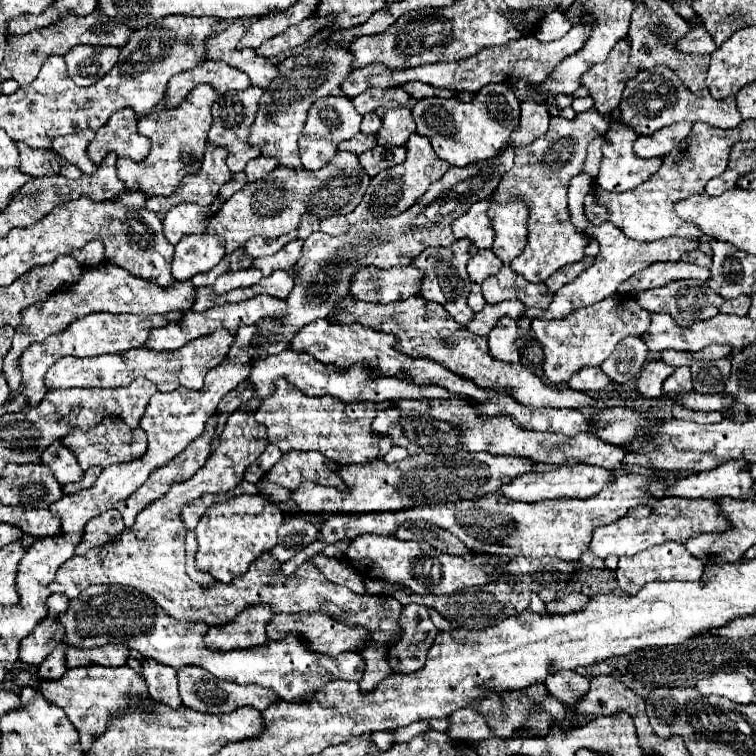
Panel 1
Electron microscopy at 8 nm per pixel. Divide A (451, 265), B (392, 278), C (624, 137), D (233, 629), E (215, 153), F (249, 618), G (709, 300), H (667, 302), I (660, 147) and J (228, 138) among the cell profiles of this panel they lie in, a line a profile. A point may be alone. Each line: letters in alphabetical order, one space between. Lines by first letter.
A
B
C
D F
E
G H
I
J

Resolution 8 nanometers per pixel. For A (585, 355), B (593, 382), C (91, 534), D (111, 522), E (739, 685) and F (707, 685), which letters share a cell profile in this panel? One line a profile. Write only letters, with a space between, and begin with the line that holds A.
A
B
C D
E F

